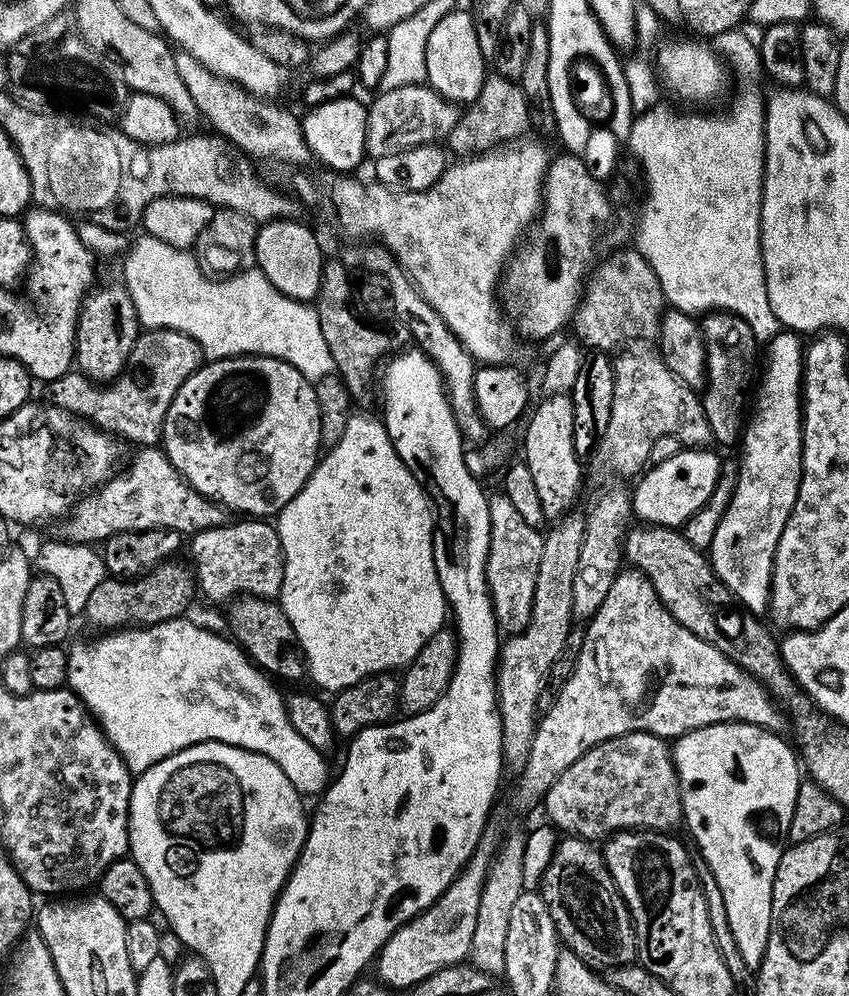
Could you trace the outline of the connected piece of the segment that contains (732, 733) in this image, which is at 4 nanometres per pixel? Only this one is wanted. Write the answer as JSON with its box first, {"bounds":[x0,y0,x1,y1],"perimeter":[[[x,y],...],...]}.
{"bounds":[671,722,802,970],"perimeter":[[[733,722],[702,726],[685,736],[675,737],[671,745],[672,761],[680,779],[683,823],[686,828],[688,824],[689,834],[696,839],[695,847],[717,878],[735,943],[746,966],[753,970],[760,967],[766,954],[772,921],[774,874],[786,847],[784,839],[788,834],[790,818],[794,818],[794,798],[798,798],[798,786],[802,779],[797,753],[793,745],[788,745],[784,739],[783,735],[767,732],[756,724]]]}

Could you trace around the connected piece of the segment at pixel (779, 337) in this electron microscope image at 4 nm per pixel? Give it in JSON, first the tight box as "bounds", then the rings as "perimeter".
{"bounds":[710,330,804,614],"perimeter":[[[781,330],[767,341],[768,365],[763,365],[750,419],[742,433],[744,457],[739,457],[740,477],[726,514],[712,535],[710,563],[737,601],[753,614],[769,611],[772,599],[772,563],[786,518],[796,501],[802,470],[802,385],[804,349],[801,337]]]}

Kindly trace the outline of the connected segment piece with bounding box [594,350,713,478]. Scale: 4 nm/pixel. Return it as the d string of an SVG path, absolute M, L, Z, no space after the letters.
M621 351L612 365L614 402L610 406L606 434L594 457L594 463L602 471L613 472L616 478L639 477L649 463L648 455L655 439L663 435L674 435L689 448L704 448L713 443L701 397L670 374L655 351L628 351Z

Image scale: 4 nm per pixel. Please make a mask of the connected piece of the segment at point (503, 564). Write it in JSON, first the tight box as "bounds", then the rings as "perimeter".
{"bounds":[488,494,544,634],"perimeter":[[[496,494],[489,499],[490,554],[488,567],[488,593],[492,595],[492,609],[496,626],[504,634],[519,634],[526,630],[534,606],[534,588],[538,586],[538,562],[542,562],[544,536],[540,528],[526,526],[510,498]]]}

